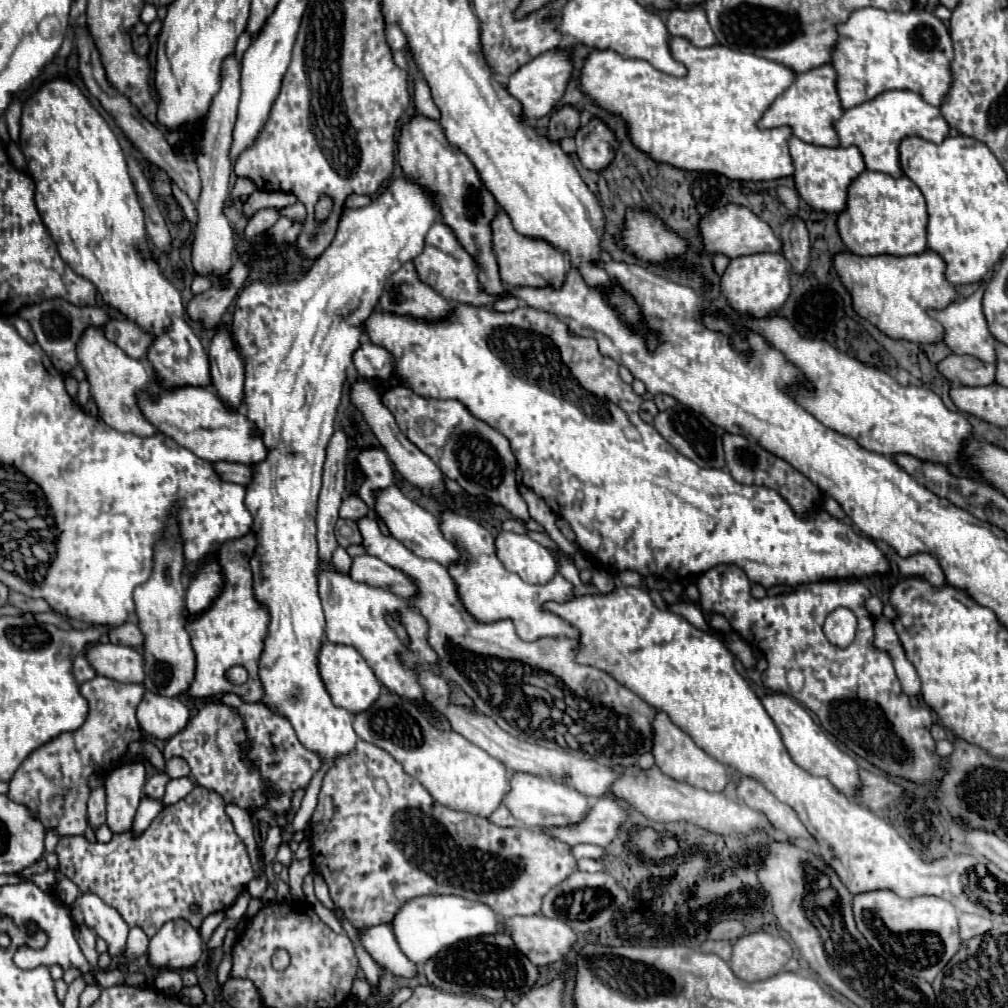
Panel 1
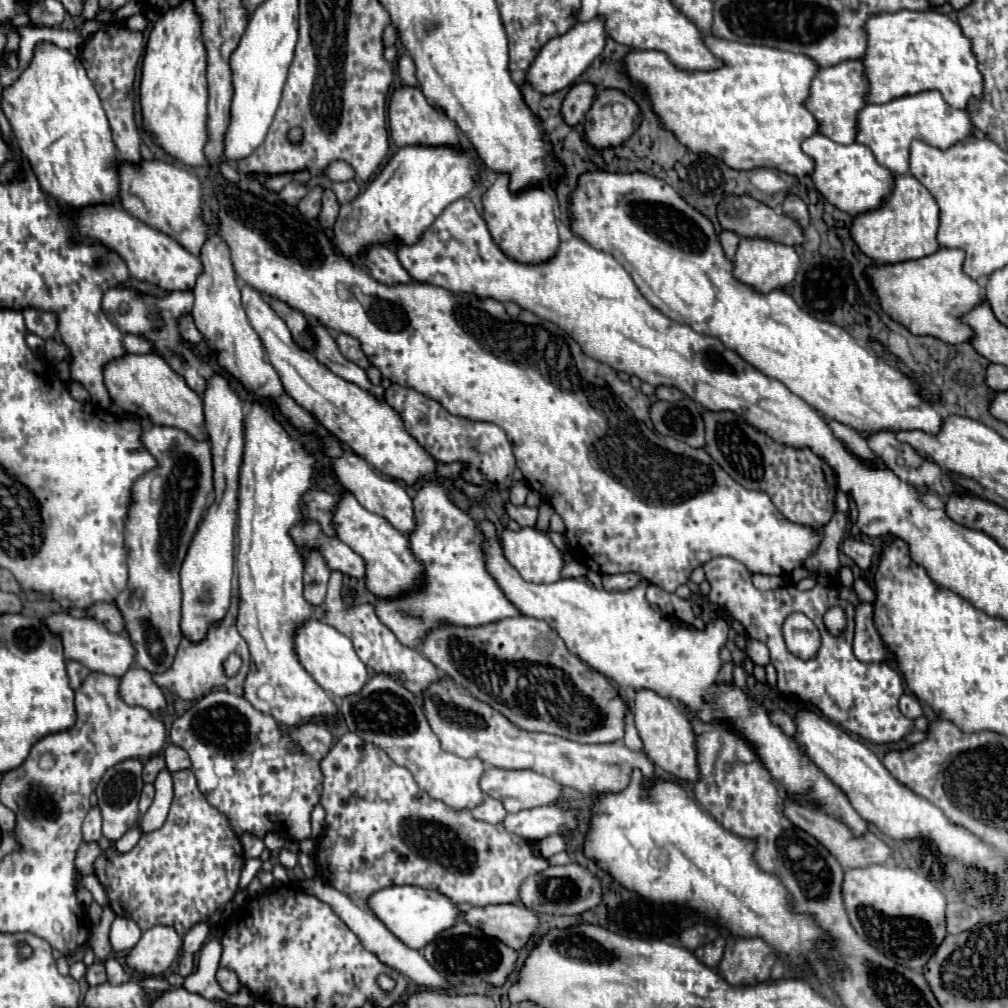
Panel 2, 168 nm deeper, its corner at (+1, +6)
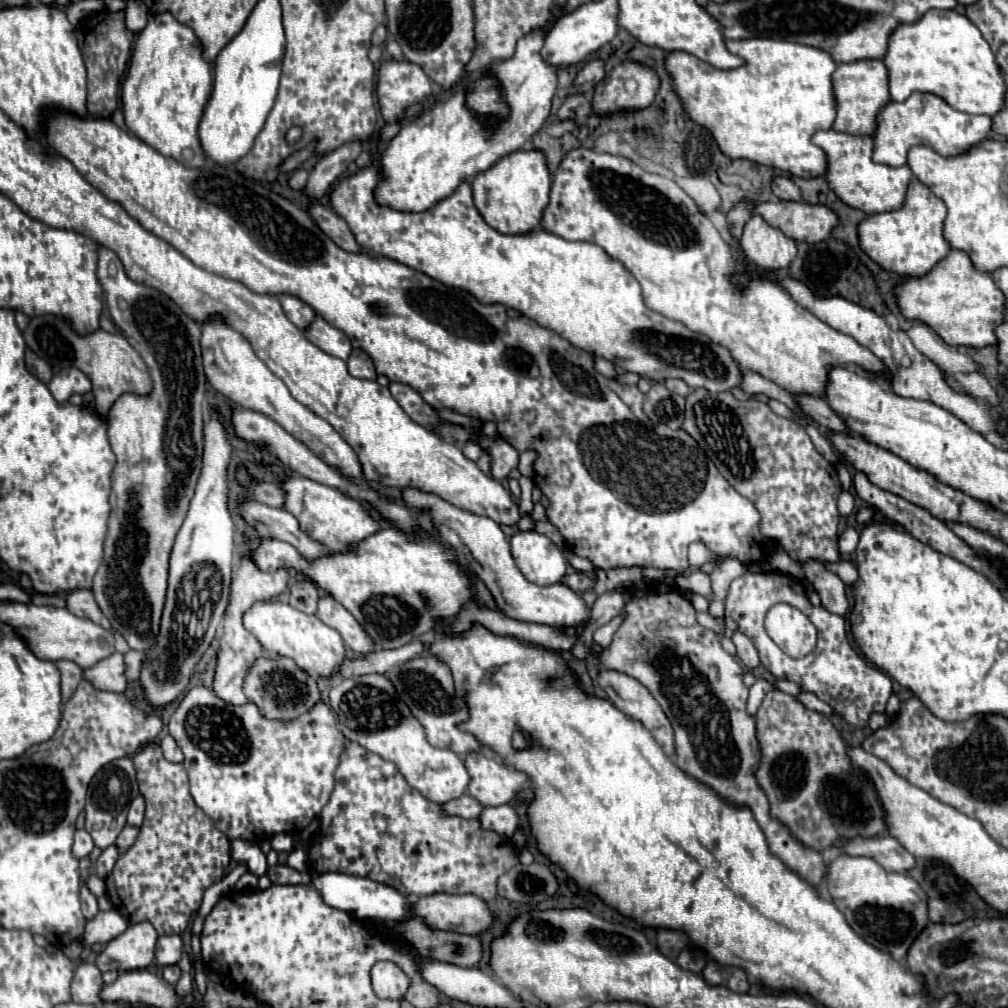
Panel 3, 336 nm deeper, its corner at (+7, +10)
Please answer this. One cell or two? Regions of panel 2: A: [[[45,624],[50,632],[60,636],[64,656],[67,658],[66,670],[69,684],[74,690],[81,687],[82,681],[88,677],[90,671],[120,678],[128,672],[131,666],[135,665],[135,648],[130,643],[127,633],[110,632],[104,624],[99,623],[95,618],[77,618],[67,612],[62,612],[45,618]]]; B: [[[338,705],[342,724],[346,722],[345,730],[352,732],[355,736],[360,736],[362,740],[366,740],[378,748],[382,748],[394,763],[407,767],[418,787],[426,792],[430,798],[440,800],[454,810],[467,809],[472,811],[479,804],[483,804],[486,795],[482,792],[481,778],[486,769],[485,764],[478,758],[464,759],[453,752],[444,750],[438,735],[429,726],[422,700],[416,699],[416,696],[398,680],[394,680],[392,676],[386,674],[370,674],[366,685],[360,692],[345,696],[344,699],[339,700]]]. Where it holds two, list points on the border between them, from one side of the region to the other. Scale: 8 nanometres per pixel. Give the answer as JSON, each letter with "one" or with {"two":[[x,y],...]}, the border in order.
{"A":{"two":[[67,660],[76,659],[90,670]]},"B":"one"}

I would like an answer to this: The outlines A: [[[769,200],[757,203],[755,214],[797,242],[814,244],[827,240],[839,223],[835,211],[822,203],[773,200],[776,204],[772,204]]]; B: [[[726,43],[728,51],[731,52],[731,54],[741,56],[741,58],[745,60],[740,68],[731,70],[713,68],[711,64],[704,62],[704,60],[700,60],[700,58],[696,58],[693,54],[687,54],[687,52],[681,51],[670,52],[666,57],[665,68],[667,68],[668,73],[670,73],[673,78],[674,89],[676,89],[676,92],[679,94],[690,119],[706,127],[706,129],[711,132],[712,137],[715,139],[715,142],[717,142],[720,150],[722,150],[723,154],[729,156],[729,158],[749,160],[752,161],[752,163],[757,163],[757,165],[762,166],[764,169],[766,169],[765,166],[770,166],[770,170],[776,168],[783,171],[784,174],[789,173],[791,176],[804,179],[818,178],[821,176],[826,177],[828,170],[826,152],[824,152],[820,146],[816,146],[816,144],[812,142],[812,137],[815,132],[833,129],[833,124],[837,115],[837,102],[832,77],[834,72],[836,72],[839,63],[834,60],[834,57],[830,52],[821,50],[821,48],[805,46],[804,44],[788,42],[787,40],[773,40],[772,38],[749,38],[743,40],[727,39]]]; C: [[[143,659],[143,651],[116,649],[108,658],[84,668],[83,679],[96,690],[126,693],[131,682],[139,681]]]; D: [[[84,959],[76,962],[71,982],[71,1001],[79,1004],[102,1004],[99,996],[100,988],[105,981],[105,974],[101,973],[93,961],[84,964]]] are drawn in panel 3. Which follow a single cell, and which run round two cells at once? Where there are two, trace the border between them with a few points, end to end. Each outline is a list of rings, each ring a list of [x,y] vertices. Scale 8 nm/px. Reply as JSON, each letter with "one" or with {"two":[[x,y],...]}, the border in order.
{"A":"one","B":"one","C":{"two":[[123,652],[124,674],[128,684]]},"D":"one"}

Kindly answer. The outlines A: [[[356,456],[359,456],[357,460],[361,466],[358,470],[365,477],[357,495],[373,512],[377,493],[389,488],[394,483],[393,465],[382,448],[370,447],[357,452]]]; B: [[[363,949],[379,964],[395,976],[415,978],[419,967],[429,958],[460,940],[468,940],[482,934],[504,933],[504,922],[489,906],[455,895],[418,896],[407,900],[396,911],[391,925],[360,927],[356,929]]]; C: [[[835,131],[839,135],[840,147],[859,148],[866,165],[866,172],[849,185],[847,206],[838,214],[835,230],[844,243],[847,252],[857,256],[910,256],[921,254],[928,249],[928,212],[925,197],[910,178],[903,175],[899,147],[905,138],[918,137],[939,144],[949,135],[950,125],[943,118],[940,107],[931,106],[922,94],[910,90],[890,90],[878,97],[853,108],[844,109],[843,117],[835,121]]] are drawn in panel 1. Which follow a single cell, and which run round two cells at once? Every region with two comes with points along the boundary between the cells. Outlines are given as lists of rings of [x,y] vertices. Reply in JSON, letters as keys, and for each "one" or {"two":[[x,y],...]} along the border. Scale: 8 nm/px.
{"A":"one","B":{"two":[[390,925],[398,947],[419,966]]},"C":{"two":[[866,171],[875,170],[888,173],[894,177],[903,176]]}}

